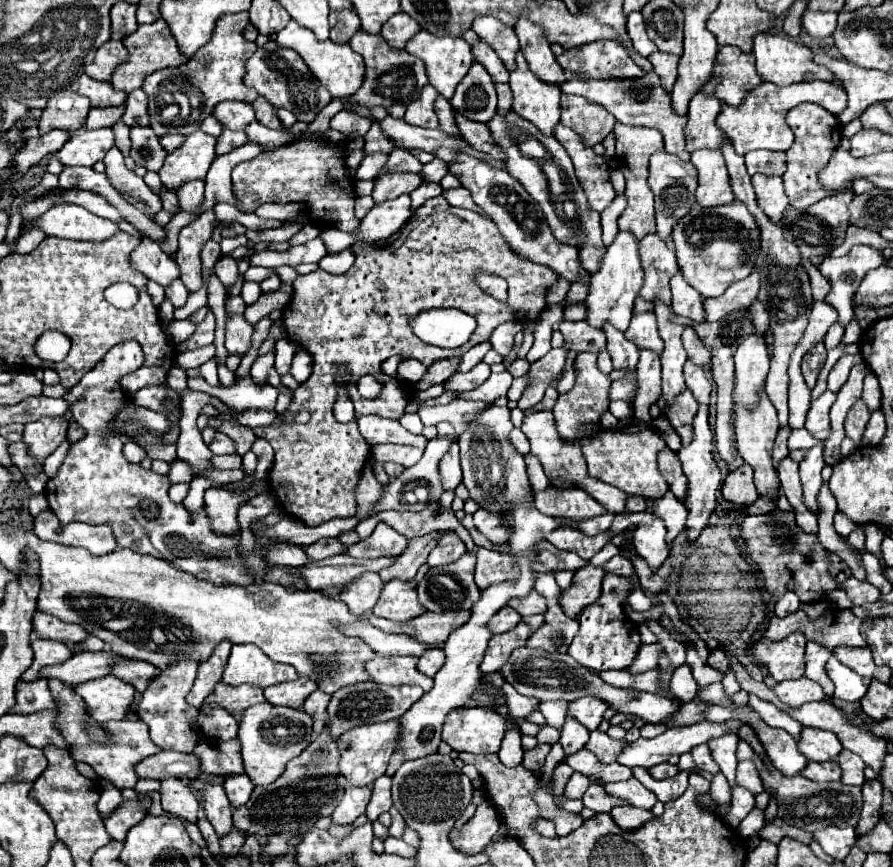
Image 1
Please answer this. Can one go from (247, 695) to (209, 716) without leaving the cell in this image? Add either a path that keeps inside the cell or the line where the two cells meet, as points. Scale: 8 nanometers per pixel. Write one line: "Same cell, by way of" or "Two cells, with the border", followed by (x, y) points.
Two cells, with the border (203, 705), (214, 705), (223, 708), (226, 712), (228, 712), (229, 715), (232, 715), (239, 723)

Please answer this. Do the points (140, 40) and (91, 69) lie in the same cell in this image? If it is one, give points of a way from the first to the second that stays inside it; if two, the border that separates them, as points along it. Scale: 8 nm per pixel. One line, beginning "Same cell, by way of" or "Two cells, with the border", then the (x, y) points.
Two cells, with the border (110, 81), (116, 68), (125, 64), (129, 58), (128, 51), (124, 44), (122, 44), (122, 41)

